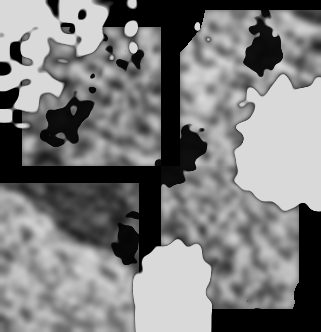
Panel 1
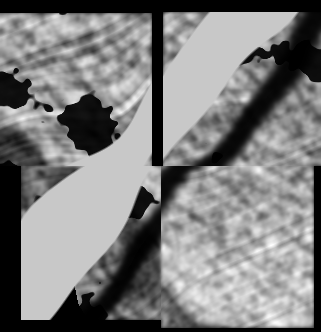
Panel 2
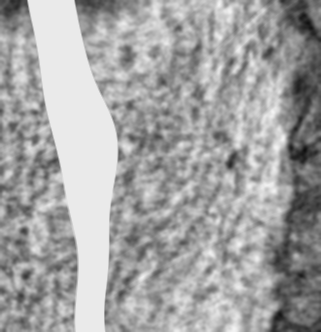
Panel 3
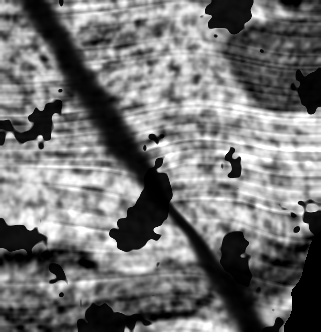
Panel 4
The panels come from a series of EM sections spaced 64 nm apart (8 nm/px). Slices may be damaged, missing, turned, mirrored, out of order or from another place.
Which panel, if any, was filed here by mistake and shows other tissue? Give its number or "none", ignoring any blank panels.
none

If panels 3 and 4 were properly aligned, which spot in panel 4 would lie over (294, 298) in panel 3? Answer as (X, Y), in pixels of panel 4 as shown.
(4, 282)

